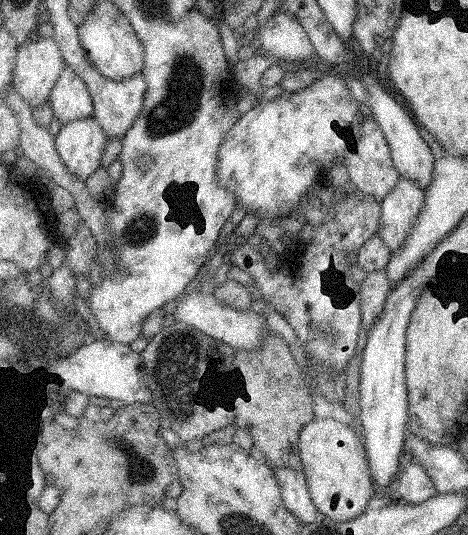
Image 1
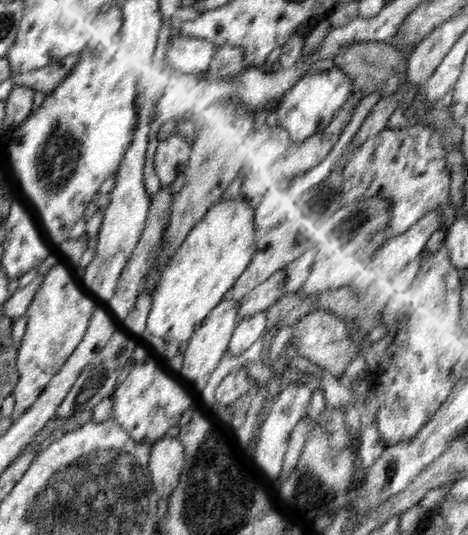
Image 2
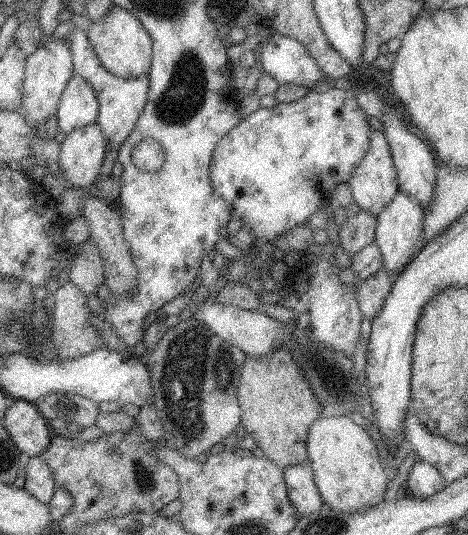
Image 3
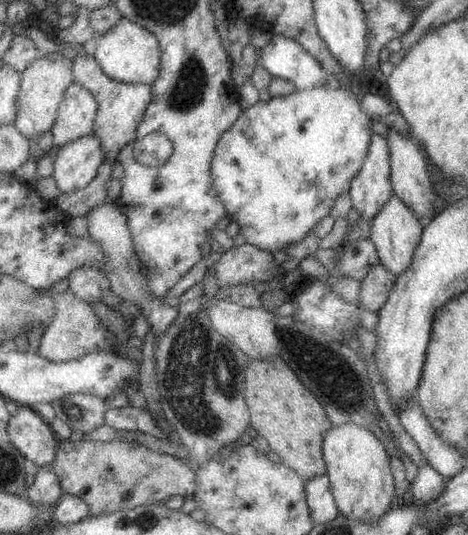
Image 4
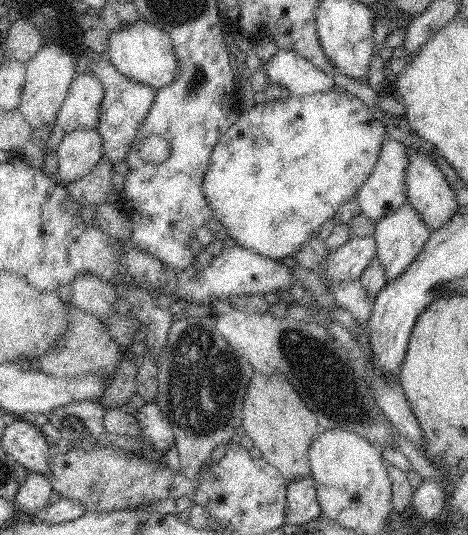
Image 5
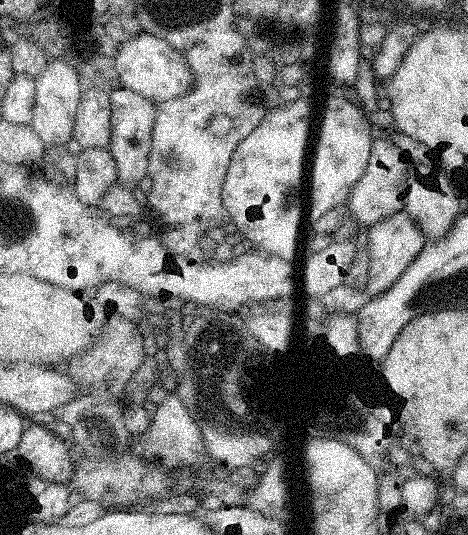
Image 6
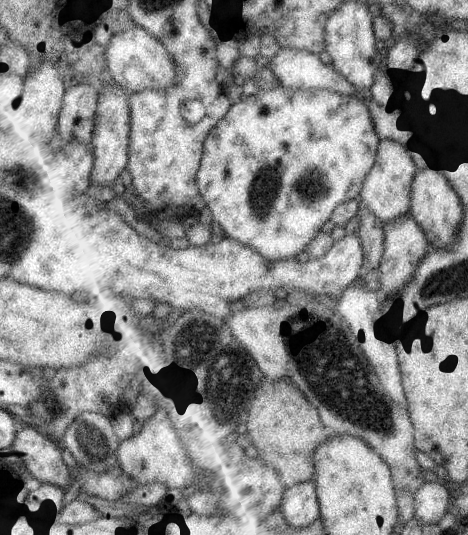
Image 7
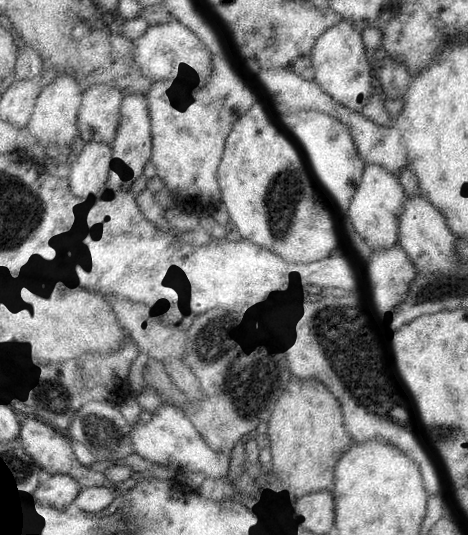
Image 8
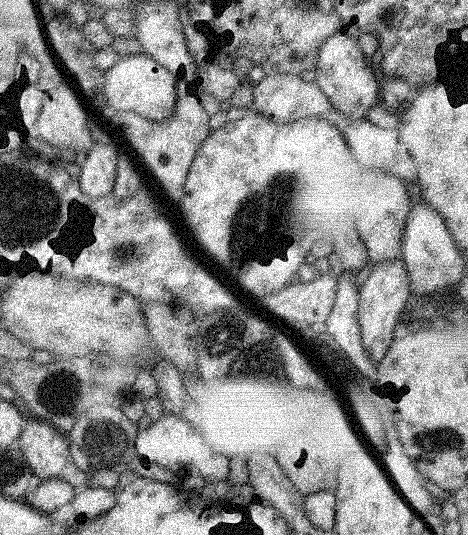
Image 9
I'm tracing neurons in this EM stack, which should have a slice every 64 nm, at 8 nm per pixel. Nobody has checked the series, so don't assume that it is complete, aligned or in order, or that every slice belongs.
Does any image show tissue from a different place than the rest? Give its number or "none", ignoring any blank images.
2

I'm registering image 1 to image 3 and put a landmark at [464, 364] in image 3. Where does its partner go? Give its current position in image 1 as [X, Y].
[457, 365]

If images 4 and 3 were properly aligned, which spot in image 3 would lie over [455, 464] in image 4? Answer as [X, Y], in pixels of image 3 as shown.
[456, 465]

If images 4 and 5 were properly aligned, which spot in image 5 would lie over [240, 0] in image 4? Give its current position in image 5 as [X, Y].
[243, 7]

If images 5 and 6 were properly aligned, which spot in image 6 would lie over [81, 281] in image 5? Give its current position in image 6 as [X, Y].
[104, 281]

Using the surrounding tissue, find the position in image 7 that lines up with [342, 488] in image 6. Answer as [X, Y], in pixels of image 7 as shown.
[363, 480]

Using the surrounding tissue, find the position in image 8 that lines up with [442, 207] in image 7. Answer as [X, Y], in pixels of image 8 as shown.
[427, 229]

